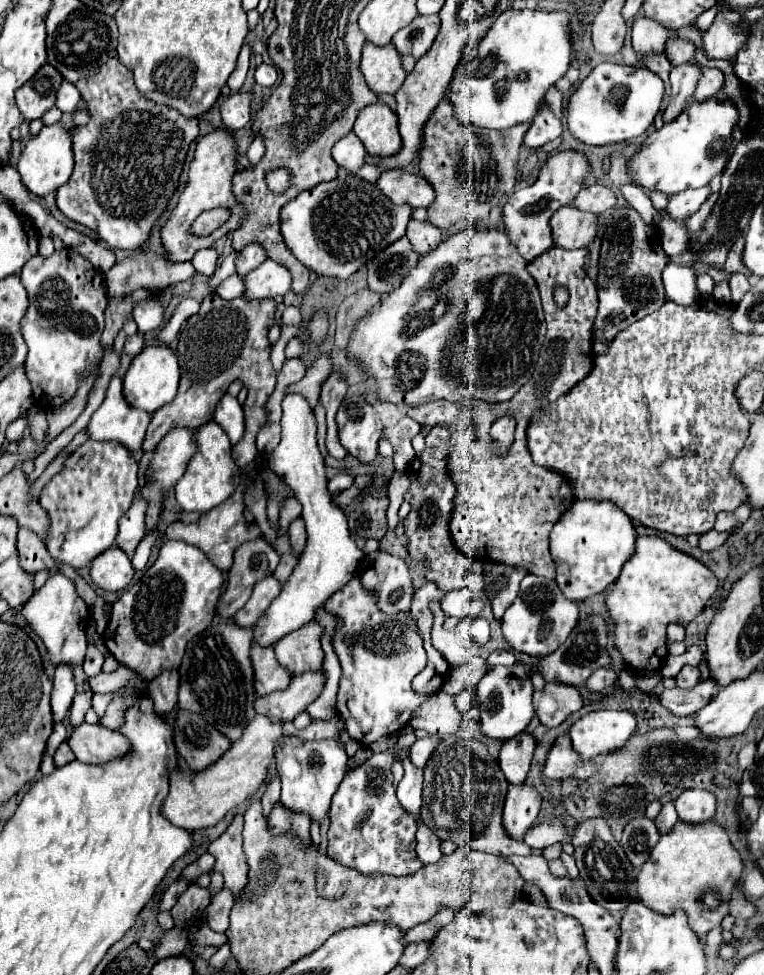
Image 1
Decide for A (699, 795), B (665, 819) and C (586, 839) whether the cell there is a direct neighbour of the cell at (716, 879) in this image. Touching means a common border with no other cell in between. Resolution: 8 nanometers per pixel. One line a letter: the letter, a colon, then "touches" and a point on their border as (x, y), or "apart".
A: touches (694, 824)
B: touches (671, 829)
C: touches (634, 886)

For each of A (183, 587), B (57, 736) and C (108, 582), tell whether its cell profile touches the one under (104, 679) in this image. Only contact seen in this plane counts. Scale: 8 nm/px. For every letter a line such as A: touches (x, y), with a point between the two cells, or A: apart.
A: touches (129, 668)
B: apart
C: apart

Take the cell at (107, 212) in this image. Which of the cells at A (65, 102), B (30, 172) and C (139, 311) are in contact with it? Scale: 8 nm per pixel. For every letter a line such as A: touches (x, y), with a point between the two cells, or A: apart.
A: touches (79, 93)
B: touches (73, 163)
C: apart

